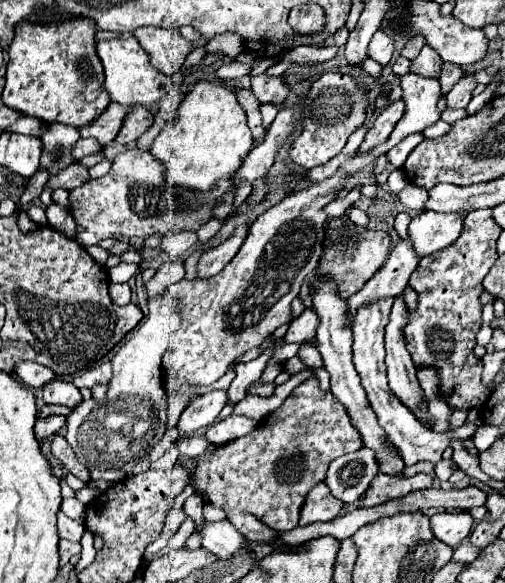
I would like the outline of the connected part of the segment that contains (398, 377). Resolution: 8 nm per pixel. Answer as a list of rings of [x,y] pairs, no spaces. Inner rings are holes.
[[[396,297],[396,303],[392,305],[392,319],[390,319],[388,327],[386,327],[386,367],[388,367],[390,389],[392,389],[392,393],[394,393],[426,427],[434,427],[434,423],[436,423],[434,415],[432,415],[428,409],[422,409],[422,411],[418,409],[420,401],[426,399],[426,397],[424,397],[424,391],[422,391],[420,381],[418,381],[418,377],[416,377],[416,367],[414,367],[414,363],[412,363],[412,359],[410,359],[410,353],[408,353],[408,349],[406,349],[406,343],[404,343],[402,327],[404,327],[406,321],[408,321],[406,303],[404,303],[402,297]]]

